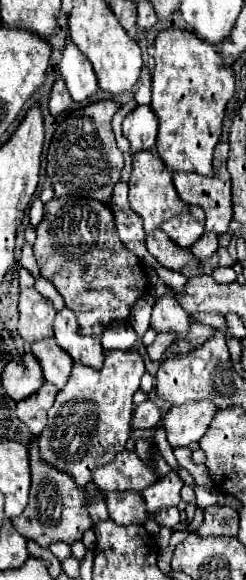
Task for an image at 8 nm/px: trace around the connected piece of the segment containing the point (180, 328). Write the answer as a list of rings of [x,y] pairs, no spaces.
[[[168,288],[168,292],[156,300],[152,308],[152,328],[156,332],[172,330],[176,332],[176,336],[182,336],[182,338],[188,332],[188,314],[176,300],[176,294],[172,292],[172,288]]]

